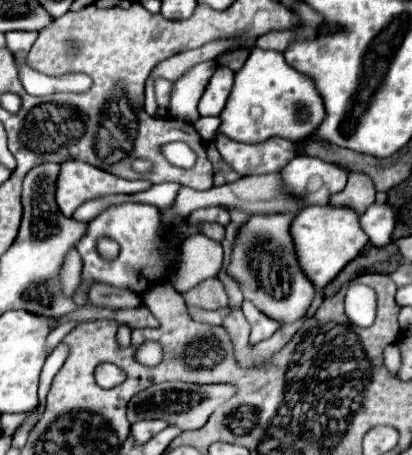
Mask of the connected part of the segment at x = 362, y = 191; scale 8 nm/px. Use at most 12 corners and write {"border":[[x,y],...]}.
{"border":[[350,173],[344,191],[330,205],[362,215],[374,203],[370,177]]}

